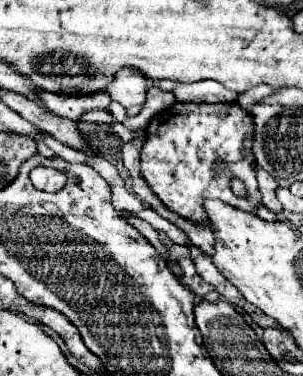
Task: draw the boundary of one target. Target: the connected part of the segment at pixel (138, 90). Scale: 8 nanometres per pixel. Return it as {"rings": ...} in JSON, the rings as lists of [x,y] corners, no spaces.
{"rings":[[[122,69],[114,77],[112,85],[108,85],[108,93],[112,101],[118,101],[122,107],[132,107],[132,105],[144,105],[146,87],[148,87],[146,77],[140,77],[132,69]]]}

